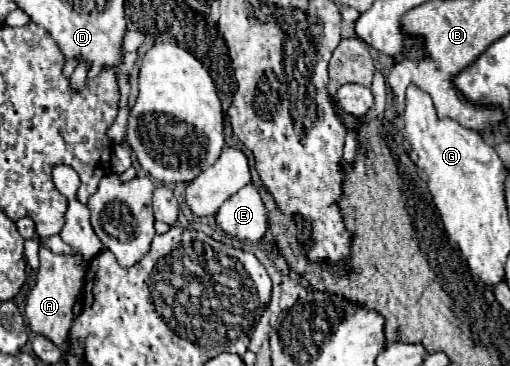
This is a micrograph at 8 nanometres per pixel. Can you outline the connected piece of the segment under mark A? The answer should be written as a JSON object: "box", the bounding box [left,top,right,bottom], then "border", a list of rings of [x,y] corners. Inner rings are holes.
{"box":[26,247,84,349],"border":[[[40,247],[40,269],[36,273],[36,285],[26,299],[26,319],[34,333],[48,337],[54,345],[64,349],[72,327],[72,305],[84,287],[84,257],[80,253],[56,255],[46,247]]]}

